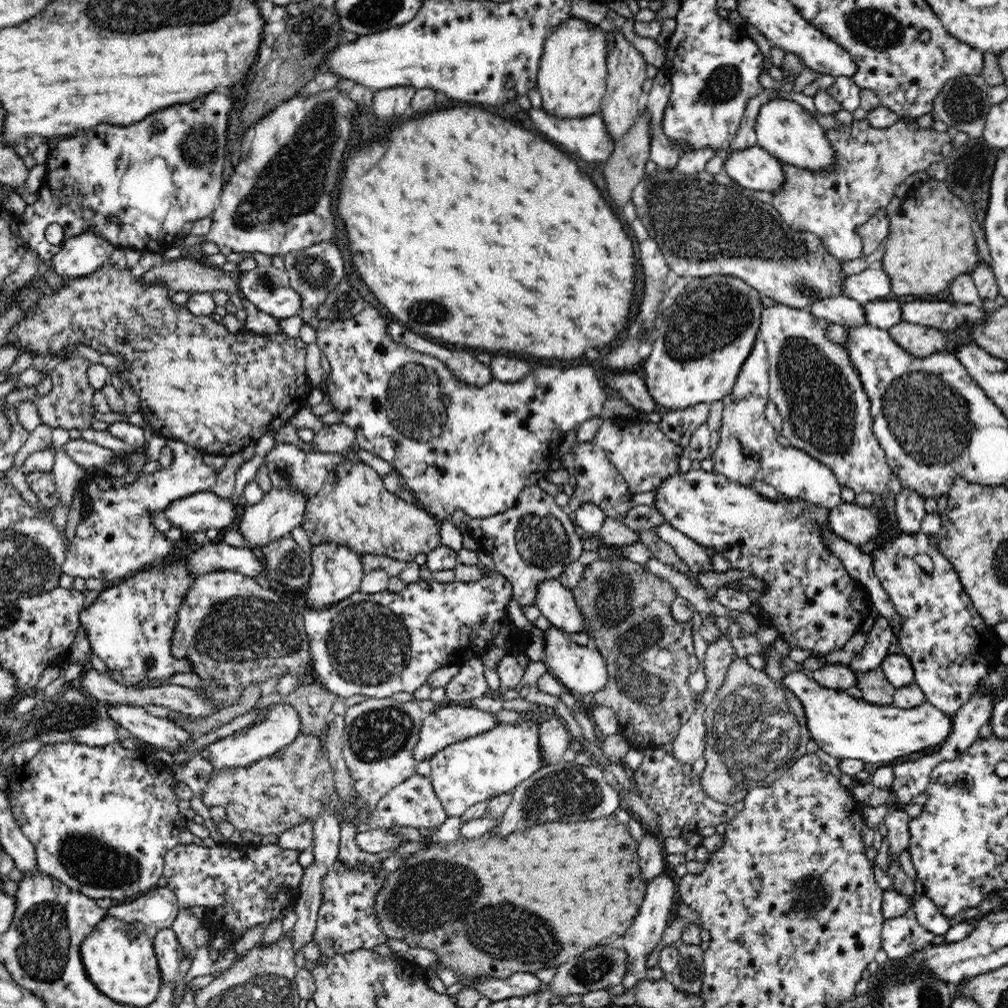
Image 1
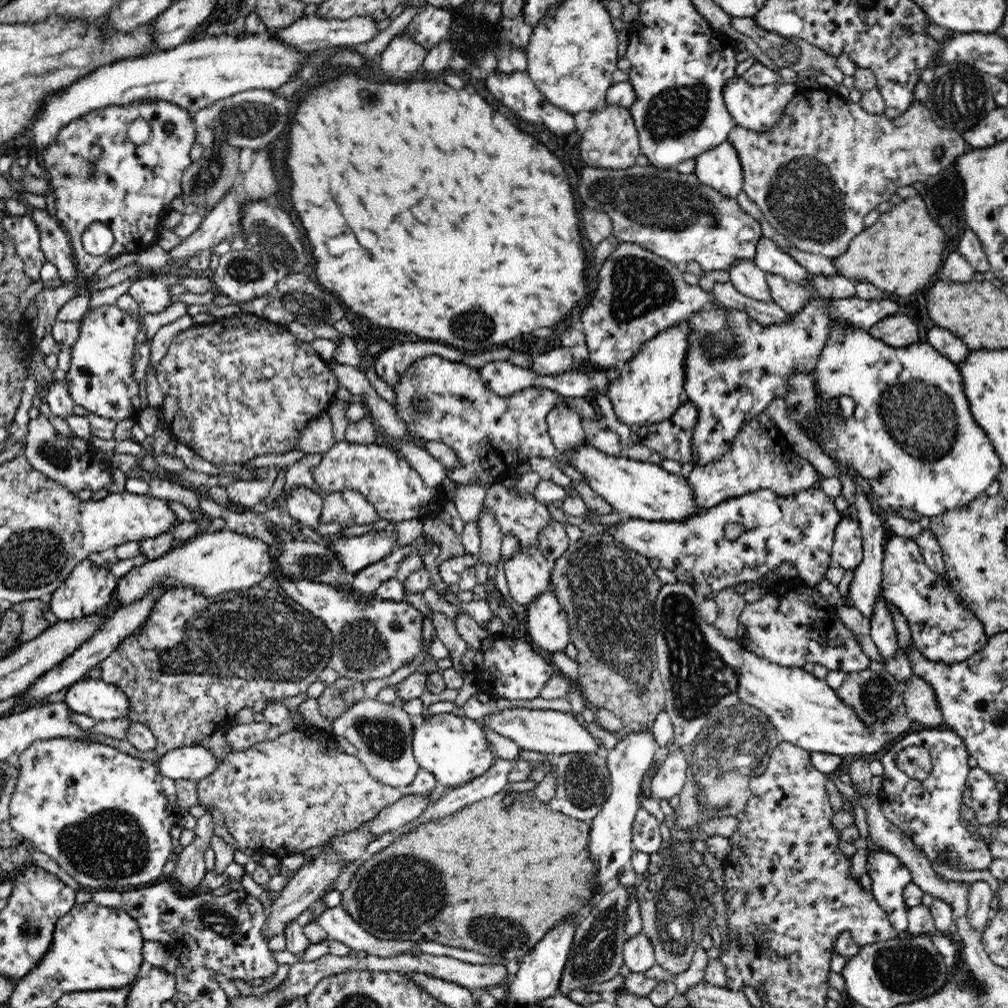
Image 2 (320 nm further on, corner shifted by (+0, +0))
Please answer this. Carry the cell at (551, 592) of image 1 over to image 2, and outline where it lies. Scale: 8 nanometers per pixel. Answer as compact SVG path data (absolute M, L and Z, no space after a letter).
M538 546L519 548L504 562L505 577L512 599L521 605L534 600L551 587L554 561L546 558Z

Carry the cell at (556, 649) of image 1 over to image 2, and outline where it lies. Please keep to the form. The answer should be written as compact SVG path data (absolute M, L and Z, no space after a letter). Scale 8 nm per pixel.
M551 587L525 605L526 639L544 654L564 651L570 643L567 614Z

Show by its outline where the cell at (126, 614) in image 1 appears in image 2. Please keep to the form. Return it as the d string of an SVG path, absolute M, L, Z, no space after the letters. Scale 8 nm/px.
M86 558L74 566L66 580L60 582L60 586L52 592L48 602L49 608L60 621L73 620L86 614L99 612L108 604L108 598L116 588L116 580L117 578L109 570Z

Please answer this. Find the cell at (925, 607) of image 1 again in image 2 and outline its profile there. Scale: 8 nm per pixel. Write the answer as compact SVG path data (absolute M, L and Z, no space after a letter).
M842 515L836 526L831 558L846 570L856 568L862 562L862 543L858 520Z

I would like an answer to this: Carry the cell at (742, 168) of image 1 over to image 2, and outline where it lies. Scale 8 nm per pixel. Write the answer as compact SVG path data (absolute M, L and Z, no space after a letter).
M724 141L694 158L692 173L704 186L736 198L742 192L742 167L734 147Z

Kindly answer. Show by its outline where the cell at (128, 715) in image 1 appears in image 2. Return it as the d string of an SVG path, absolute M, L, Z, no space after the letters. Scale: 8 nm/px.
M83 677L66 688L64 702L73 713L86 714L96 720L114 720L114 718L126 718L128 716L128 697L112 683L102 679Z

